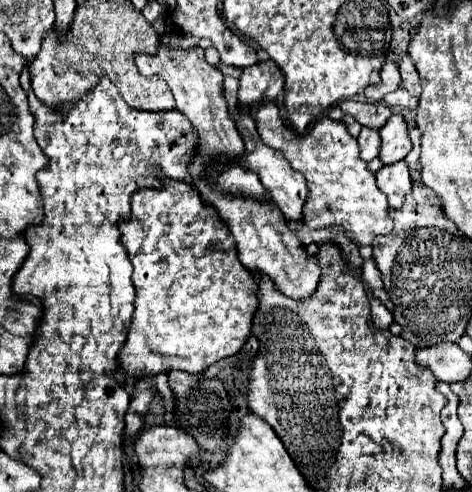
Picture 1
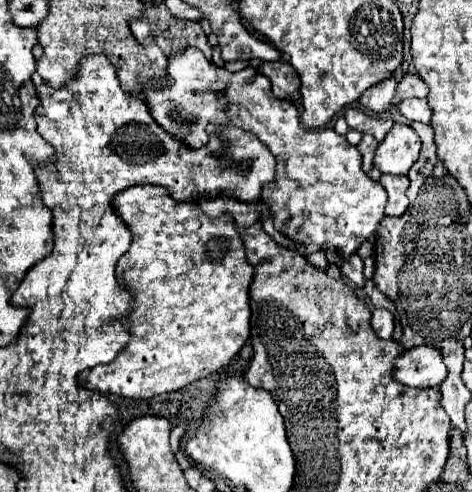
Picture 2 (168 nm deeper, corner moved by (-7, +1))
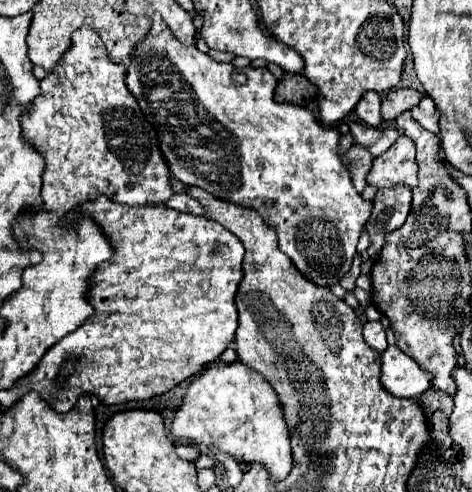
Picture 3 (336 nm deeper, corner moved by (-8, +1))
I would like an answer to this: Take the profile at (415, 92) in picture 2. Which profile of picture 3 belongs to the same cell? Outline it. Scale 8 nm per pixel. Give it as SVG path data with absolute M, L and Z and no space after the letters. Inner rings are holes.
M392 88L382 100L382 118L396 120L402 112L416 106L420 98L422 94L416 88Z

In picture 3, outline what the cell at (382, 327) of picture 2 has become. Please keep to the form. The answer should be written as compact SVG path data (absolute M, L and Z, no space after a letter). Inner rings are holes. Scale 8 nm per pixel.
M364 322L364 340L368 342L368 346L376 348L378 352L386 350L386 330L380 322Z

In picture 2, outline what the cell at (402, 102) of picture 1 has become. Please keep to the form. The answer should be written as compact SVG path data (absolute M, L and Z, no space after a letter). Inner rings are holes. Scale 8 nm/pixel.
M411 98L411 100L403 100L399 106L399 112L407 118L407 120L419 120L423 124L429 124L431 118L431 108L427 104L427 100L419 100L419 98Z

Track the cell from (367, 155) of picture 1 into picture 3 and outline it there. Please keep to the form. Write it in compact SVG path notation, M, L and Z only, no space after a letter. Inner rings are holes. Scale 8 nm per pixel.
M354 144L348 152L346 152L346 162L352 166L352 180L354 180L354 186L358 192L362 192L366 188L366 176L370 172L370 166L372 166L372 156L370 156L370 150L366 146L360 146L360 144Z

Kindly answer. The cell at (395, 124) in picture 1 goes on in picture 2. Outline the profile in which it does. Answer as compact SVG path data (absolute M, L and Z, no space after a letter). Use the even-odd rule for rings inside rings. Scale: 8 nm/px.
M395 124L385 140L379 144L373 166L383 174L407 176L411 164L419 158L421 140L407 124Z

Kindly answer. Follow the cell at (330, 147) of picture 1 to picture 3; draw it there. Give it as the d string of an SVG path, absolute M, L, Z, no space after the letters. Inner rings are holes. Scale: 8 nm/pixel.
M152 16L148 36L136 44L128 66L126 86L138 100L146 120L156 128L160 150L176 180L200 186L212 196L254 208L264 222L276 230L280 250L312 282L328 286L338 282L350 268L356 244L366 226L372 200L364 200L354 188L348 166L340 154L340 134L322 126L314 114L302 106L274 102L276 78L268 68L236 68L216 62L198 48L180 44L164 20Z

